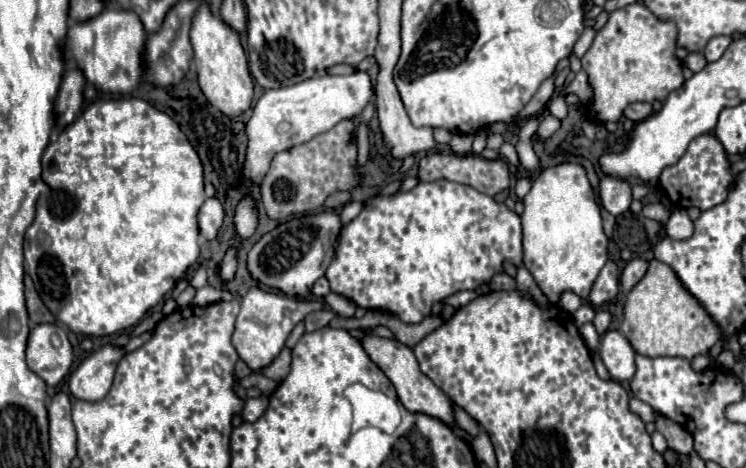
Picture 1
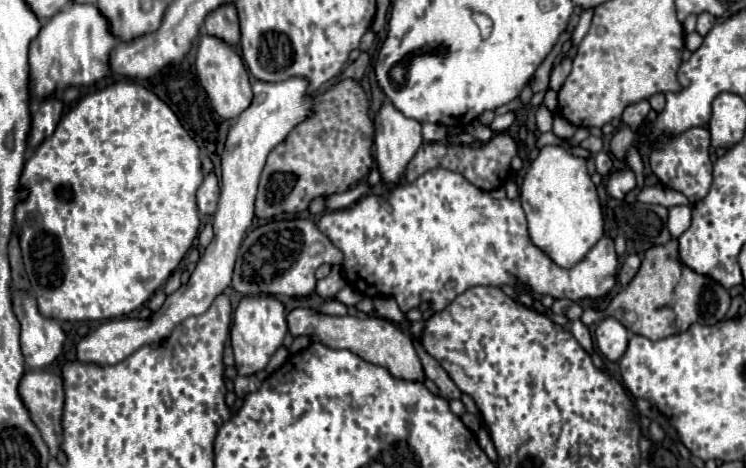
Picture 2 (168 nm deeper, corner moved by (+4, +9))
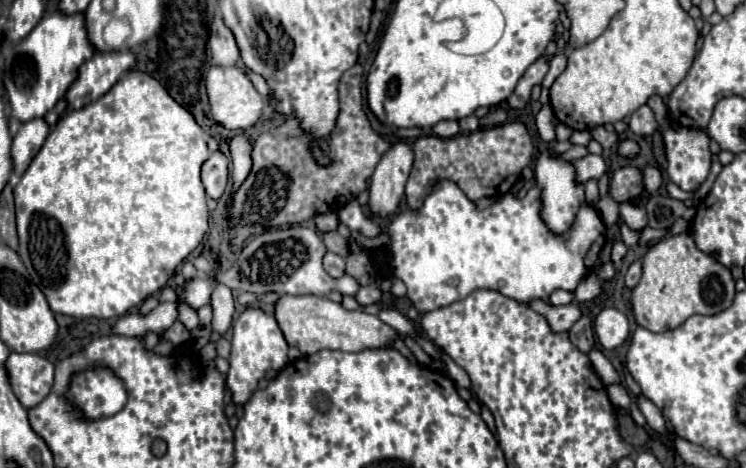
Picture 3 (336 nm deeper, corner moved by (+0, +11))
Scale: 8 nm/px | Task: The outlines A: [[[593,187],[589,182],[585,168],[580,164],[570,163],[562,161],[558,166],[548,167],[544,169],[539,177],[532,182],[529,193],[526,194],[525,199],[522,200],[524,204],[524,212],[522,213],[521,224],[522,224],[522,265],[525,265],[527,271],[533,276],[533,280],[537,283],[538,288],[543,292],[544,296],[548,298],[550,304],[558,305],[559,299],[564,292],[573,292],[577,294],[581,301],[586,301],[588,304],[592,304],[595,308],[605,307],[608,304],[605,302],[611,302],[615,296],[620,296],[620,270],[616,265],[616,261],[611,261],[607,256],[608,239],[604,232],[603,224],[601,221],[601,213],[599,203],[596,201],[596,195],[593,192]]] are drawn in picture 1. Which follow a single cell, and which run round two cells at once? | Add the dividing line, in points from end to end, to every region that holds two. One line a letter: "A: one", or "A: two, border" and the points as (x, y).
A: two, border (609, 259), (600, 269), (585, 298), (586, 300)

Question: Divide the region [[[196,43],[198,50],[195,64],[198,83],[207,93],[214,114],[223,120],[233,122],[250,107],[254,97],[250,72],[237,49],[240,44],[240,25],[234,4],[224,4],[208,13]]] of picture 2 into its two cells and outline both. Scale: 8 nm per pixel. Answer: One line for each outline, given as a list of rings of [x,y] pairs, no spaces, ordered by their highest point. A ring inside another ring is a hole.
[[[224,4],[208,13],[202,25],[202,32],[222,39],[233,48],[239,47],[240,25],[234,4]]]
[[[202,32],[199,34],[196,43],[198,50],[196,50],[195,64],[198,83],[207,93],[214,114],[223,120],[233,122],[250,107],[254,97],[250,72],[244,65],[238,49],[231,47],[222,39],[217,39],[217,37]]]

